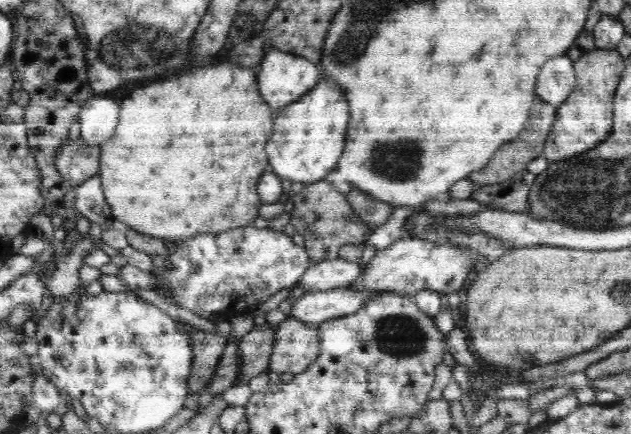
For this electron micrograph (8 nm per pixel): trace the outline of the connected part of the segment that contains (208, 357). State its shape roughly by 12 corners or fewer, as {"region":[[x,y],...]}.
{"region":[[194,330],[190,393],[205,392],[230,337]]}

